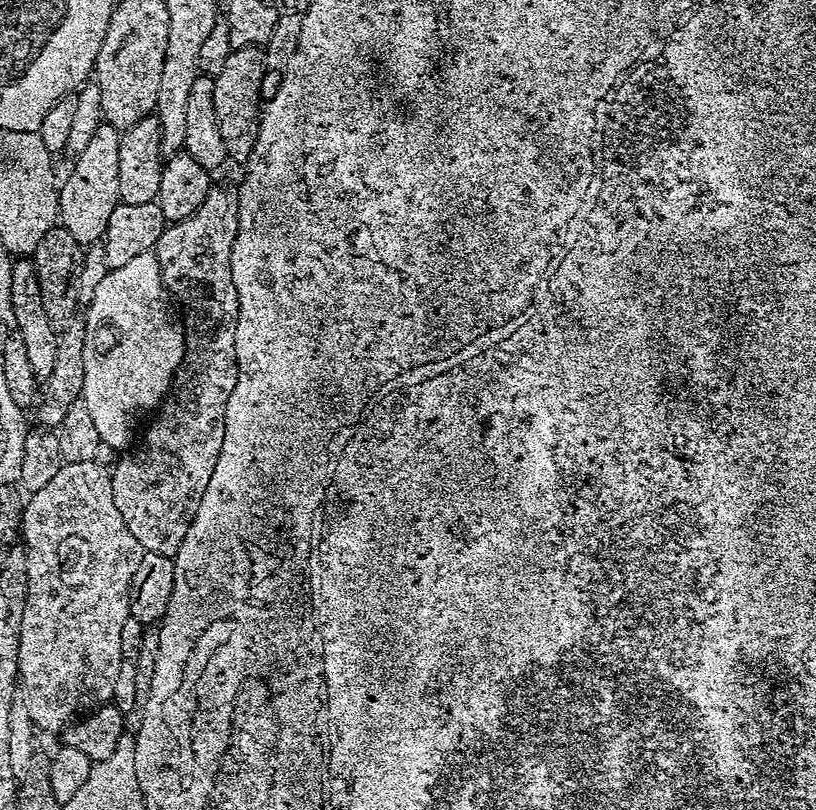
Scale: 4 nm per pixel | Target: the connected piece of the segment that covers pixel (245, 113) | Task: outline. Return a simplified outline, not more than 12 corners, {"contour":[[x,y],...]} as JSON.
{"contour":[[263,47],[233,48],[214,78],[214,112],[234,161],[258,138]]}

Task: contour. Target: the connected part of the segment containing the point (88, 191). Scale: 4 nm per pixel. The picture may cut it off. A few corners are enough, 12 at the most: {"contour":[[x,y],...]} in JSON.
{"contour":[[102,122],[59,185],[63,227],[103,241],[121,203],[121,129]]}

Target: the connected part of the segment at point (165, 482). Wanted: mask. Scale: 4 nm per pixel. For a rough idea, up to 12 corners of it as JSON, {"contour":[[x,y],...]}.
{"contour":[[217,183],[154,249],[186,347],[111,469],[145,552],[198,514],[238,382],[230,254],[238,191]]}

